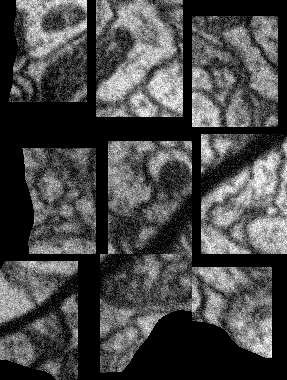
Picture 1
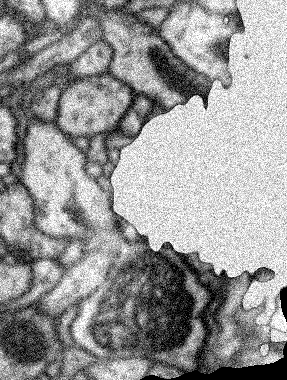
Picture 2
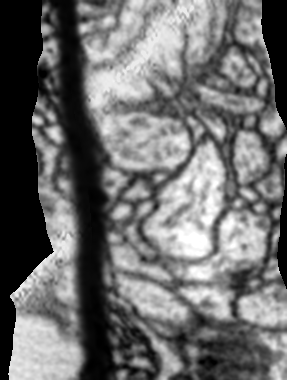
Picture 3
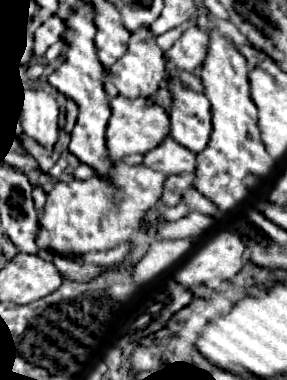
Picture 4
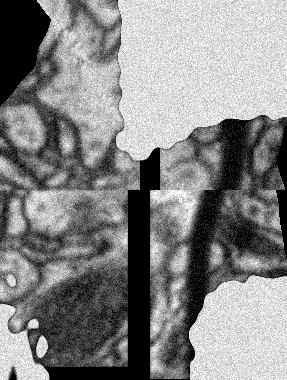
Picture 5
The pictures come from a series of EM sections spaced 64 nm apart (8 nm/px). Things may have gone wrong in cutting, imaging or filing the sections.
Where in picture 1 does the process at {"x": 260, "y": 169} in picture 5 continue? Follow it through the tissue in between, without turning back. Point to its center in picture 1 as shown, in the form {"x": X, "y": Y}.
{"x": 52, "y": 189}

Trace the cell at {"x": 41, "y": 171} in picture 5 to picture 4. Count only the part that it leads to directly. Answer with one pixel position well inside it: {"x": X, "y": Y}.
{"x": 46, "y": 159}

